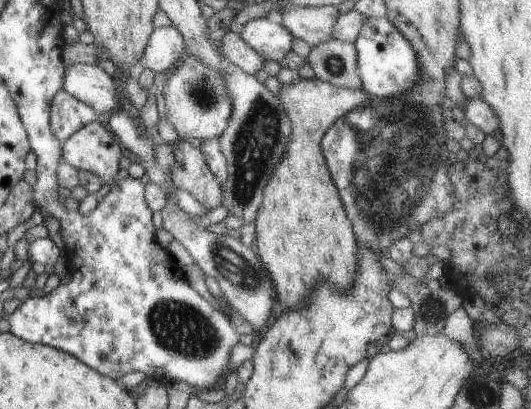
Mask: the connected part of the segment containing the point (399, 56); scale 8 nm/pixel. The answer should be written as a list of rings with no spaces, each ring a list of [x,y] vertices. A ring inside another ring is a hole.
[[[365,16],[363,27],[354,44],[358,55],[357,67],[362,81],[362,90],[369,97],[381,97],[382,100],[401,97],[409,89],[413,89],[413,85],[419,85],[421,71],[417,63],[417,53],[409,43],[409,39],[386,16]]]

